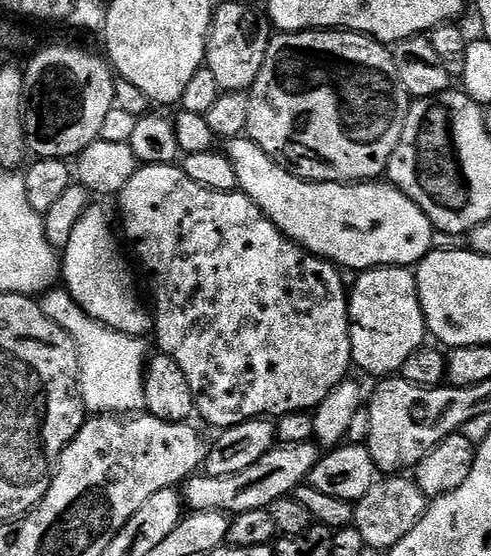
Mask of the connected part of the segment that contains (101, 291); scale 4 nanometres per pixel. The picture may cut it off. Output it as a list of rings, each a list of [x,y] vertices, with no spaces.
[[[98,206],[85,209],[77,226],[73,226],[69,242],[61,249],[61,280],[86,316],[91,316],[114,332],[143,338],[152,331],[152,313],[143,309],[139,292],[135,289],[135,276],[126,258],[119,253],[111,224]]]

